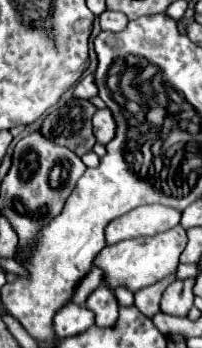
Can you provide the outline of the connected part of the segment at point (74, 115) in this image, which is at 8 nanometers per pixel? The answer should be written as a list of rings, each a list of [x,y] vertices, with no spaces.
[[[69,99],[59,113],[49,113],[41,125],[41,133],[69,147],[79,157],[93,149],[95,137],[91,133],[91,117],[95,105],[85,99]]]

